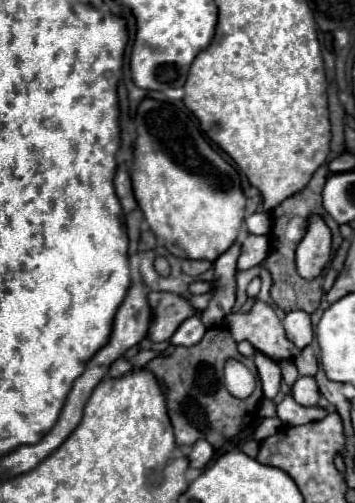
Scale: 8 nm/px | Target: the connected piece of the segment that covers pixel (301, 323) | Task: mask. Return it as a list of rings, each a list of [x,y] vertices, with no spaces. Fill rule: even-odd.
[[[291,311],[283,319],[283,327],[287,333],[287,339],[297,347],[305,349],[313,341],[313,327],[311,319],[305,311]]]

